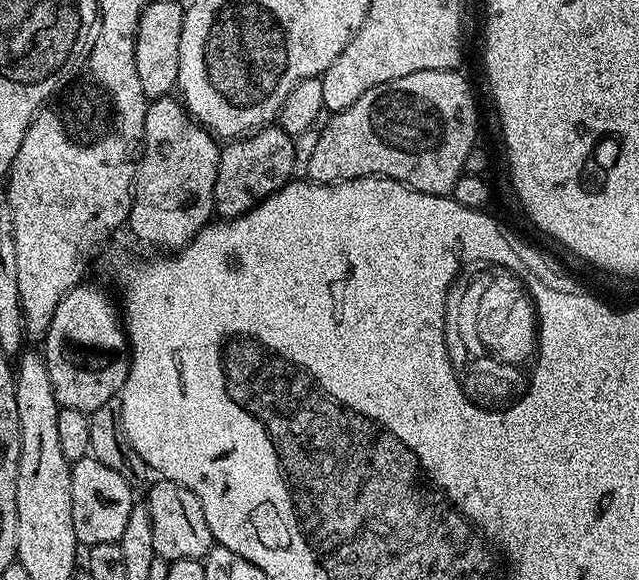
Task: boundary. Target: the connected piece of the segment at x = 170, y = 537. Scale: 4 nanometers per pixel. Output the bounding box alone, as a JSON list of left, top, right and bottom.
[147,479,215,562]

